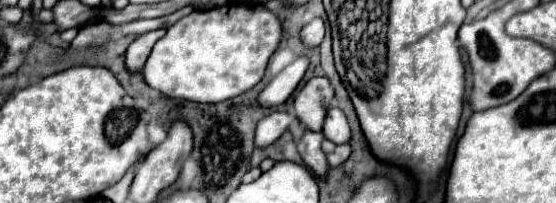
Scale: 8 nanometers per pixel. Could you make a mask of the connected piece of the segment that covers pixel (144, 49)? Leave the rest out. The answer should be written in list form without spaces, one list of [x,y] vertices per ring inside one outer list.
[[[155,30],[155,32],[147,32],[147,34],[137,36],[137,40],[127,48],[125,66],[127,66],[129,72],[139,72],[139,70],[145,66],[145,62],[147,62],[147,58],[149,58],[151,50],[153,50],[153,46],[155,46],[155,42],[157,42],[163,34],[165,34],[165,30]]]

